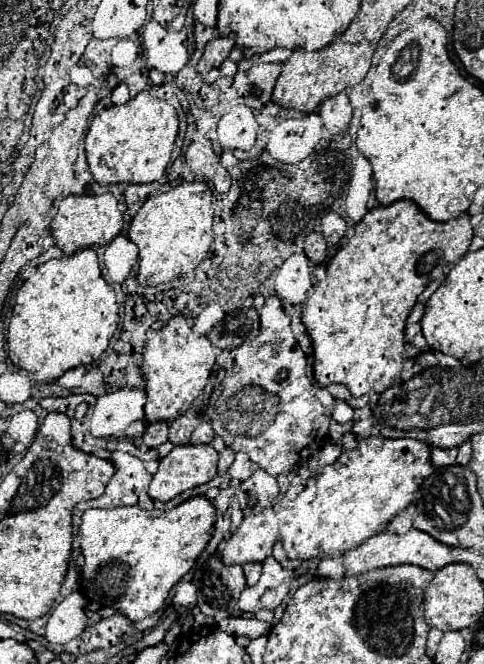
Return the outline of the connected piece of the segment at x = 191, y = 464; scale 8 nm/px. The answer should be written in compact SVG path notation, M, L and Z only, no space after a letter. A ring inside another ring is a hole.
M190 442L178 444L170 454L166 454L160 460L158 472L152 476L152 482L148 488L148 498L158 502L168 502L192 486L206 484L216 476L216 464L218 464L218 454L210 444L190 444Z

